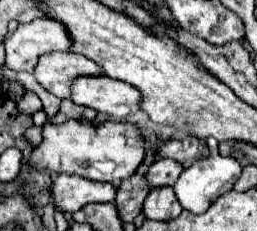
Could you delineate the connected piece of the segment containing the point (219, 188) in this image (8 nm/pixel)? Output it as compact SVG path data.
M209 137L206 141L210 151L209 157L197 161L197 163L193 163L189 169L185 169L185 171L179 175L177 183L173 185L175 197L177 197L177 201L181 203L181 207L187 209L187 211L191 211L191 213L195 213L195 215L207 211L209 205L211 205L219 195L223 195L225 191L229 191L229 189L233 187L233 183L235 183L235 181L239 179L239 175L241 175L241 165L235 163L235 159L231 159L231 157L221 157L221 155L219 155L218 142L215 138Z

